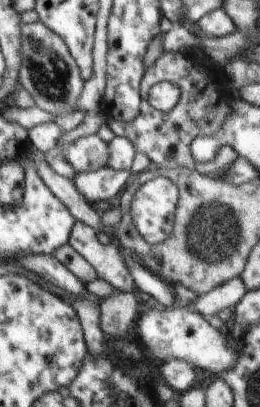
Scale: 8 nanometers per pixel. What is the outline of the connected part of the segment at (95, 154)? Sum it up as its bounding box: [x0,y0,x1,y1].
[62,134,107,172]

